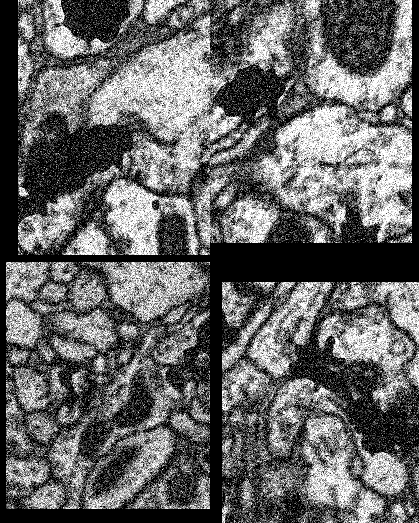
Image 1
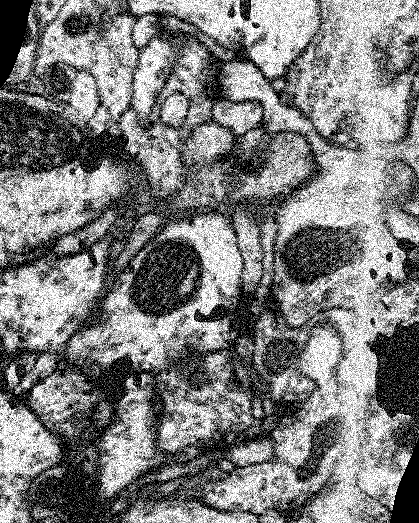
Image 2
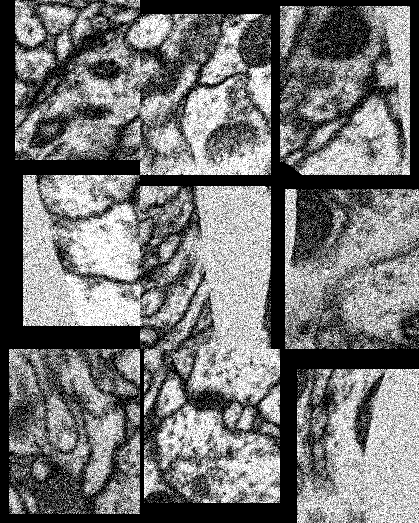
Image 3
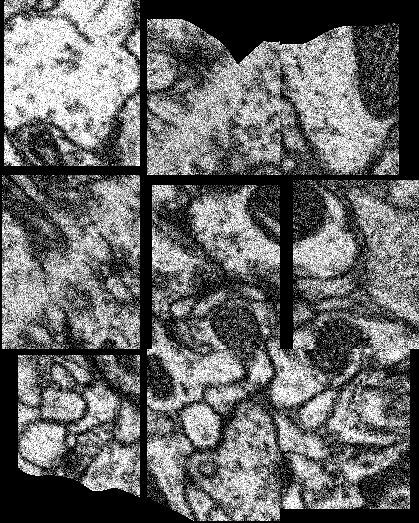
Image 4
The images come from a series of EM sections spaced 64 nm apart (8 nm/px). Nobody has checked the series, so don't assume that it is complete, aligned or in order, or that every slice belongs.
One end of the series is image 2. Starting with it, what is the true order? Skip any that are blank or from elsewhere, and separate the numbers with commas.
2, 4, 3, 1

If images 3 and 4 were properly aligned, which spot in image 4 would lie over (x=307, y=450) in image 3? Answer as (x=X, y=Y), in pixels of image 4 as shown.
(x=310, y=301)

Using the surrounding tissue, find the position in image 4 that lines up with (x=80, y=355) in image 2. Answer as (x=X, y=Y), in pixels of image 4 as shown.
(x=202, y=145)

